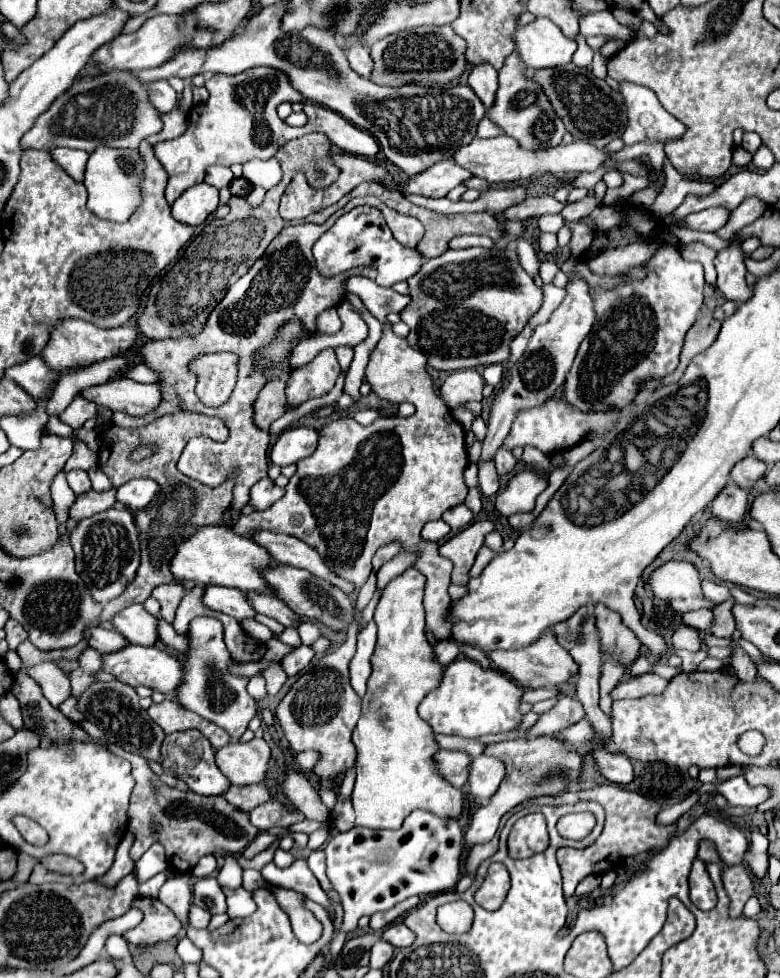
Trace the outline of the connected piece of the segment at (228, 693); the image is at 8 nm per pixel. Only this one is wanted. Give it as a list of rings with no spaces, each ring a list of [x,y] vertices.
[[[194,618],[186,636],[188,652],[182,660],[184,676],[174,692],[174,700],[182,708],[188,708],[190,712],[196,712],[202,718],[224,728],[232,740],[238,740],[256,714],[256,700],[246,690],[248,678],[230,672],[230,666],[234,666],[236,662],[232,660],[232,656],[228,656],[228,650],[224,648],[222,624],[216,618]]]

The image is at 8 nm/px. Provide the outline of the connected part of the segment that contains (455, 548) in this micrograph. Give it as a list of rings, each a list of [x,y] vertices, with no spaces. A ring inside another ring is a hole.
[[[488,520],[474,522],[466,530],[452,536],[450,540],[446,540],[440,546],[440,554],[454,562],[454,572],[452,572],[454,584],[468,584],[474,558],[476,558],[480,546],[484,544],[484,536],[492,530],[494,530],[494,524]]]

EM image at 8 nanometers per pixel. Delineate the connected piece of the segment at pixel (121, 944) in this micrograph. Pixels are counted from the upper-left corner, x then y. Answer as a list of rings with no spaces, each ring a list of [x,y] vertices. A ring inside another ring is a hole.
[[[108,936],[104,952],[108,956],[112,956],[114,960],[118,960],[118,962],[132,962],[132,956],[130,956],[130,950],[128,950],[128,942],[122,936]]]

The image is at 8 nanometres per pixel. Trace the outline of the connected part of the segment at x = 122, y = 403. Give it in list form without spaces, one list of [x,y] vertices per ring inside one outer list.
[[[112,378],[106,384],[84,388],[78,394],[98,406],[110,408],[112,412],[122,410],[132,416],[144,416],[160,404],[158,384],[140,384],[126,378]]]

